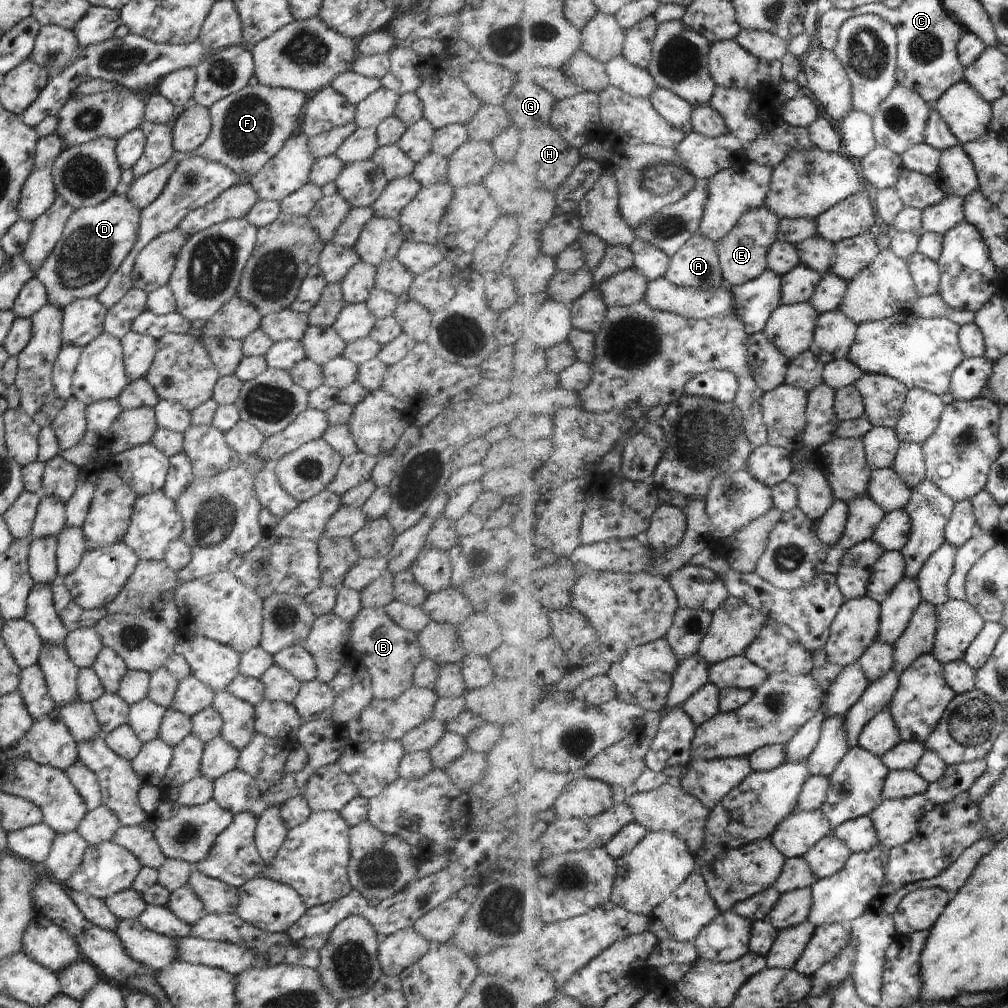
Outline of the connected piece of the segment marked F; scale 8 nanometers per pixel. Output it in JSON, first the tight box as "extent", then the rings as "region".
{"extent":[194,81,309,184],"region":[[[255,81],[220,100],[210,108],[211,130],[206,141],[194,152],[204,159],[228,166],[234,173],[241,174],[241,184],[251,179],[284,147],[286,140],[296,132],[295,125],[301,120],[302,108],[309,96],[287,88],[262,86]]]}

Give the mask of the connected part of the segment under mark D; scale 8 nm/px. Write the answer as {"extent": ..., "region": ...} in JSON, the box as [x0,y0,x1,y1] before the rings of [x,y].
{"extent":[35,191,140,309],"region":[[[123,191],[97,206],[74,209],[56,247],[35,272],[35,278],[47,291],[48,303],[64,309],[74,300],[97,298],[132,251],[140,212]]]}

